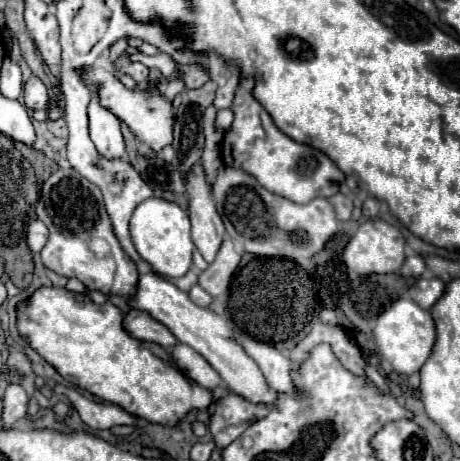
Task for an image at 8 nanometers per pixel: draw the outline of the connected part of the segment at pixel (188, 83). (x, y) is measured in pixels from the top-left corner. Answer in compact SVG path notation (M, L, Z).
M199 64L183 66L181 70L183 70L183 74L185 74L185 88L187 88L187 90L201 88L201 86L209 80L209 74L207 74Z

